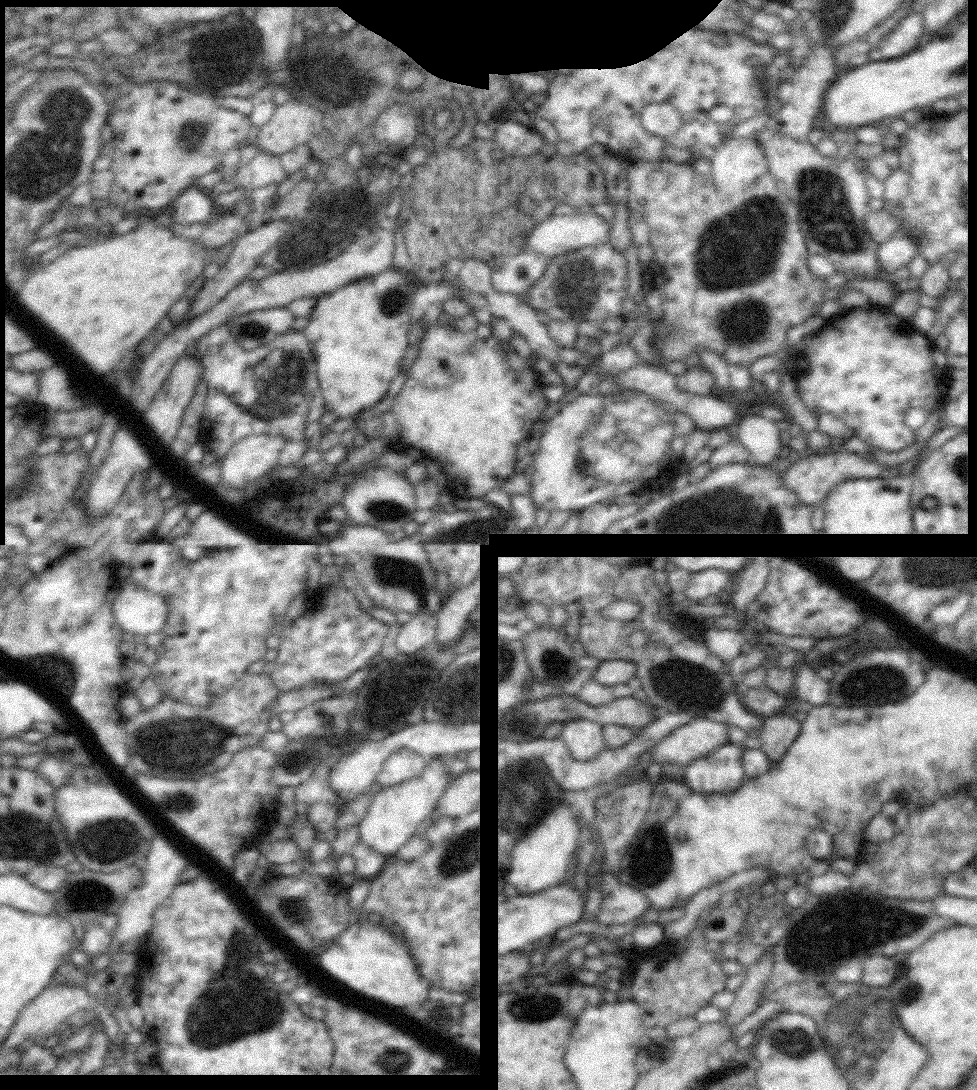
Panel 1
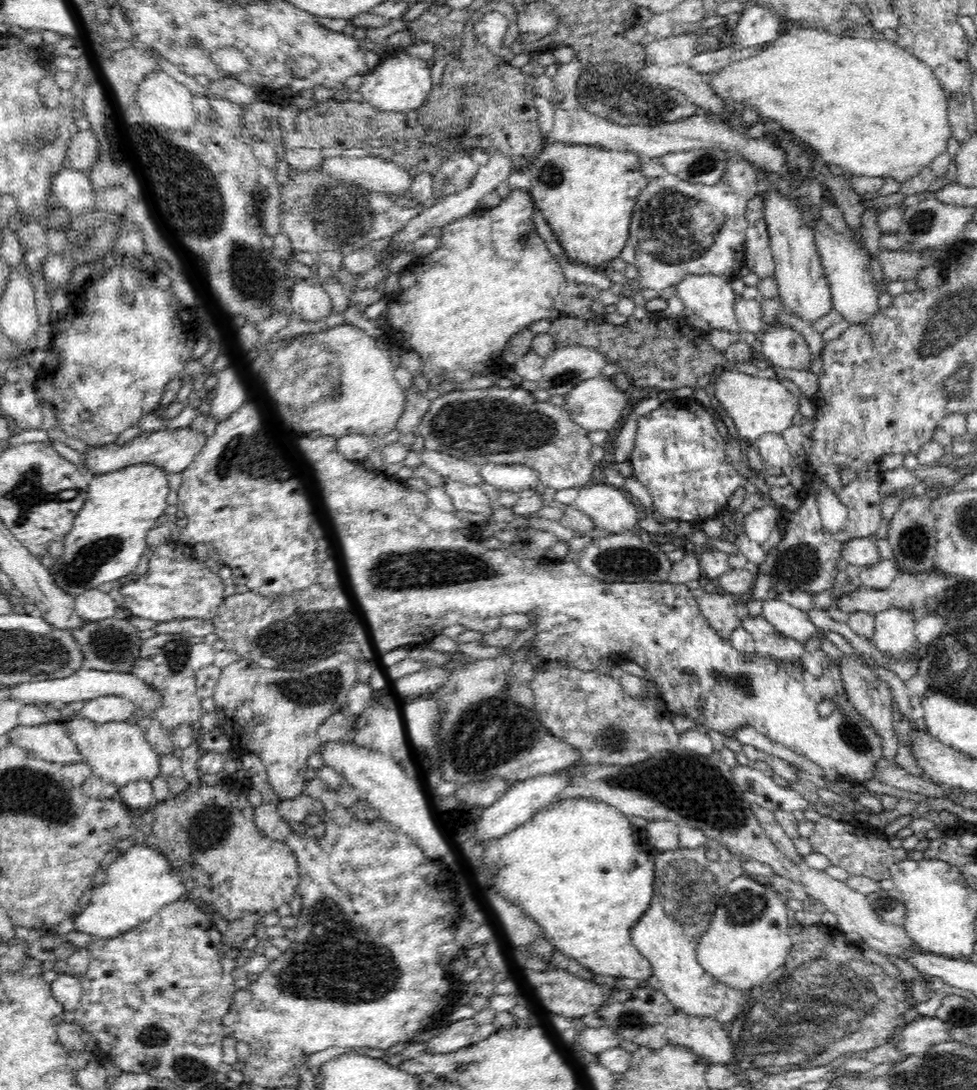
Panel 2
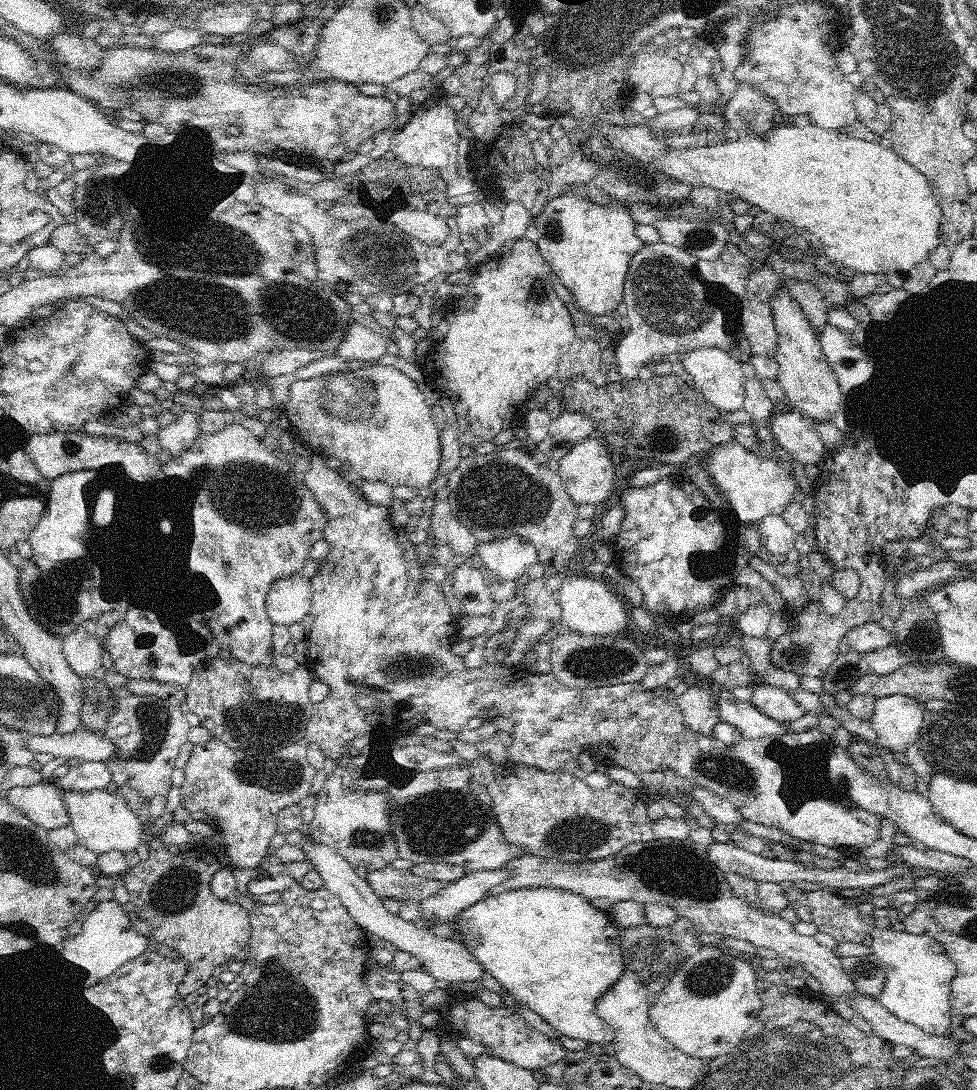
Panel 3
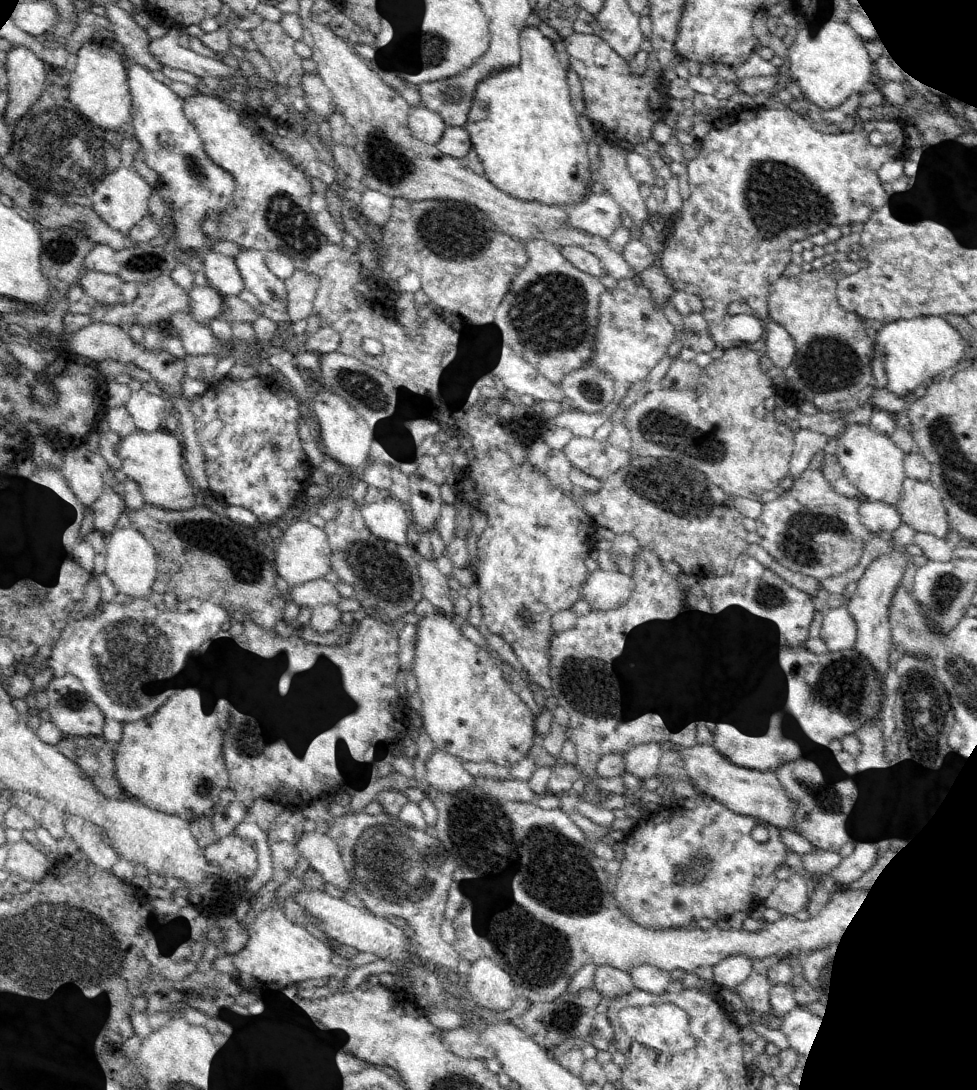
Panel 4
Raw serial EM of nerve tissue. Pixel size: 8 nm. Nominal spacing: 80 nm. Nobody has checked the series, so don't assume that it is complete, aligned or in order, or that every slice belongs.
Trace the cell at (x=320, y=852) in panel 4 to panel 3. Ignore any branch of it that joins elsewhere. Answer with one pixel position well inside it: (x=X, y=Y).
(x=435, y=231)

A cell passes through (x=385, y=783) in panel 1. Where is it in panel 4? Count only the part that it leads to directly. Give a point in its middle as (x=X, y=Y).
(x=876, y=515)

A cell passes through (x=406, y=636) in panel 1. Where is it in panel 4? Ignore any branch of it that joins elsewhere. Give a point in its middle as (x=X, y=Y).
(x=838, y=631)

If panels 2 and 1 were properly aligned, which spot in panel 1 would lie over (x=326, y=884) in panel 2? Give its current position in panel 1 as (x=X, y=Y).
(x=233, y=932)

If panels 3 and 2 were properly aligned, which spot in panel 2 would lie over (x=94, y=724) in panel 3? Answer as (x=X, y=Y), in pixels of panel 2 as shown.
(x=107, y=666)

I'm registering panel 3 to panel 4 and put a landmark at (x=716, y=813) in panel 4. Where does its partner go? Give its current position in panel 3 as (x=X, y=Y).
(x=73, y=424)

